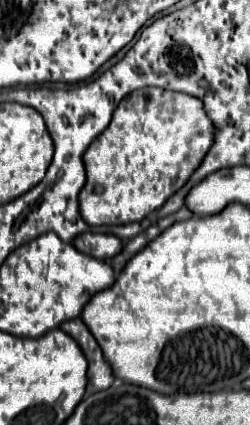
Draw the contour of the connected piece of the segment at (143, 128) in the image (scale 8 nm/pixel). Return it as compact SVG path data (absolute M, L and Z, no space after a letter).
M144 87L126 95L116 107L110 125L100 133L84 153L86 185L80 191L80 215L88 225L124 225L142 221L152 211L160 209L166 199L176 193L196 165L204 159L204 153L212 147L214 127L202 109L202 101L192 95L166 91L158 87Z

